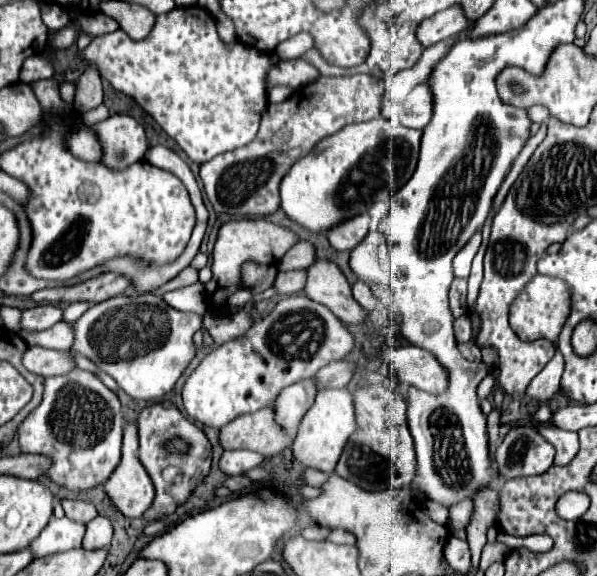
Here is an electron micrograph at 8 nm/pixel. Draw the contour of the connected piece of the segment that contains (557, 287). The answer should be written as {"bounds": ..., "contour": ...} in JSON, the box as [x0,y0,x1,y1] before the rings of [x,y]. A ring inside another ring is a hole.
{"bounds":[509,274,569,342],"contour":[[[537,274],[525,286],[525,290],[519,294],[519,298],[511,304],[509,322],[521,340],[547,338],[547,340],[555,342],[567,316],[569,316],[569,286],[565,286],[565,282],[561,282],[557,278],[545,278],[545,276]]]}

